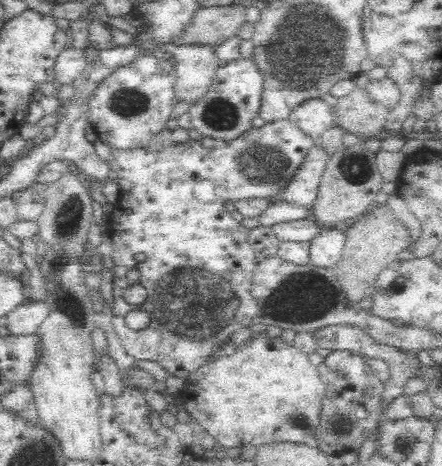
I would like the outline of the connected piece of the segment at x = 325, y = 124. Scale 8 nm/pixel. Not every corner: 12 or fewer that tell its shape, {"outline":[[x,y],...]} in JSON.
{"outline":[[320,98],[301,102],[288,119],[313,139],[336,125]]}

